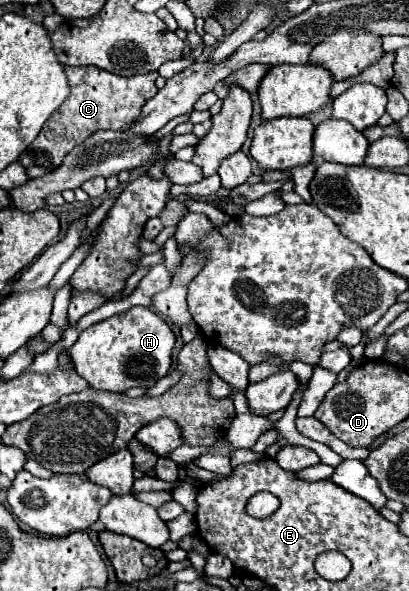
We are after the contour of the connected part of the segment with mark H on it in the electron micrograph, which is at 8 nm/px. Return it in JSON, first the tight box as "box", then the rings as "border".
{"box":[70,307,174,391],"border":[[[130,307],[120,315],[112,315],[88,329],[70,347],[76,373],[94,389],[126,391],[130,387],[152,387],[168,375],[172,365],[174,333],[168,323],[148,307]]]}

